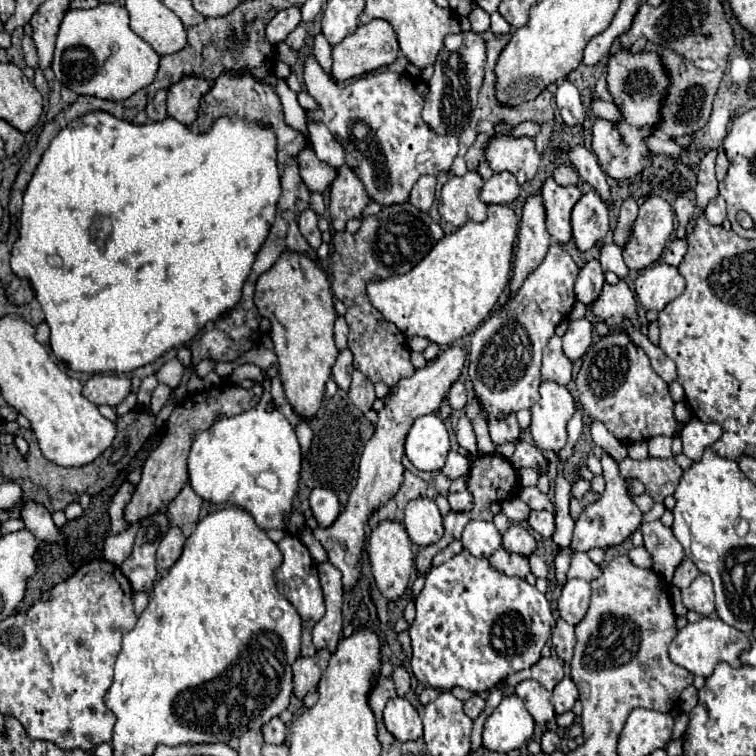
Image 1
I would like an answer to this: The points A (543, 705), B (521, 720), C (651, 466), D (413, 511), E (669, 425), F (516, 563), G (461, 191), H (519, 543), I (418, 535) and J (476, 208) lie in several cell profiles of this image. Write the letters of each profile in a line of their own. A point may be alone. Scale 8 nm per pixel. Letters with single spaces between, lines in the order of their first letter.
A
B
C
D I
E
F
G J
H

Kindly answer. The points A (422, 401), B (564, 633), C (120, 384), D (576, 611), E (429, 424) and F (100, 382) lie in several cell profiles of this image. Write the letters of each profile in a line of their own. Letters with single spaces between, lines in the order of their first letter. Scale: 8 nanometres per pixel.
A
B
C F
D
E

